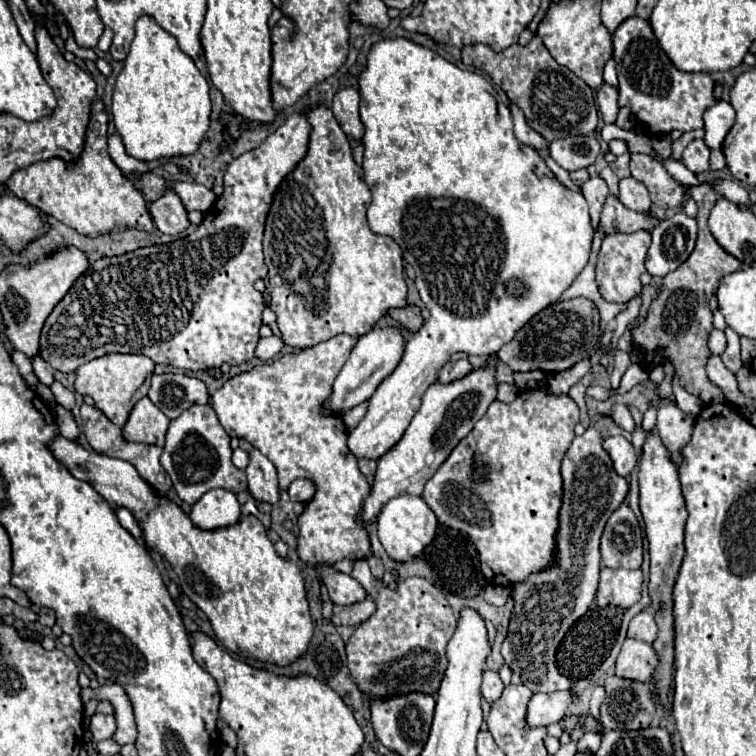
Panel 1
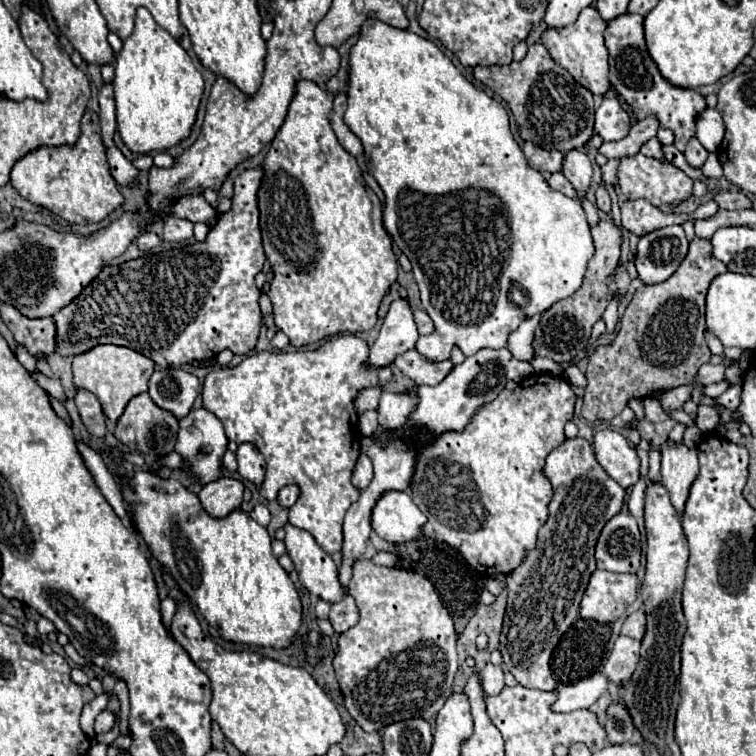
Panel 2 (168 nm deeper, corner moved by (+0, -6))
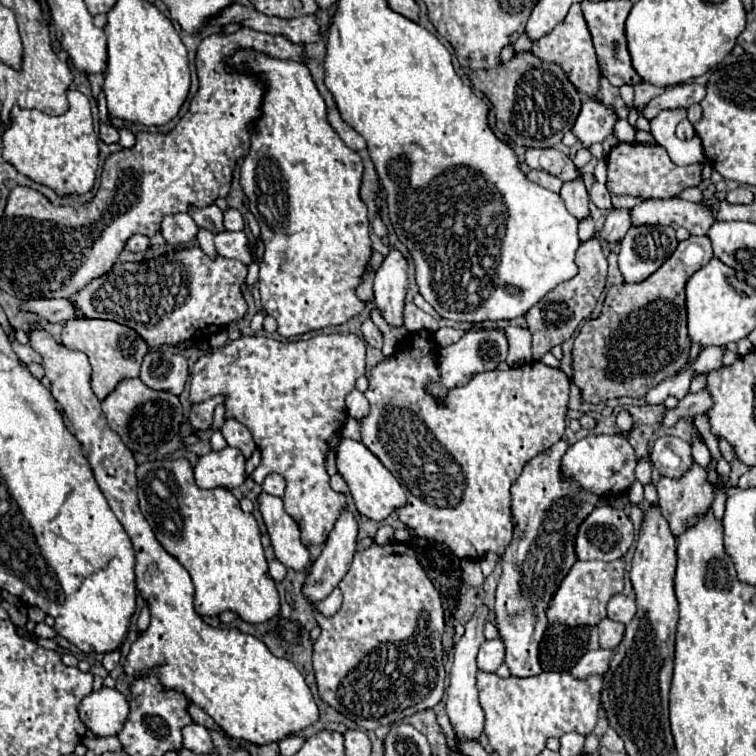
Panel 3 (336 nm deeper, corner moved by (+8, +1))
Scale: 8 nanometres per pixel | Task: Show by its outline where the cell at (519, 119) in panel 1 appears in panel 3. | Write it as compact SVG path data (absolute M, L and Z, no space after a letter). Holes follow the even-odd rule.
M528 149L526 151L526 165L530 169L544 169L548 173L552 171L552 175L562 179L564 183L580 177L580 171L572 163L572 159L556 149Z

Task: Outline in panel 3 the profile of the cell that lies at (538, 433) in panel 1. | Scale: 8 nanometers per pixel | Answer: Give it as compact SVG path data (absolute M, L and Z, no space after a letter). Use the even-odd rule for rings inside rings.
M428 331L412 333L410 339L404 339L390 357L386 357L382 363L378 363L370 371L370 377L368 377L370 385L364 391L366 399L370 401L370 413L358 421L360 423L360 433L362 433L362 443L382 461L382 465L400 481L402 489L406 491L406 505L396 509L396 515L406 527L414 529L418 537L426 537L426 539L444 543L460 559L464 559L464 557L466 559L482 559L488 551L494 551L494 553L502 555L506 545L510 543L510 537L512 537L512 531L514 531L512 509L510 509L510 487L518 479L518 473L522 473L522 467L532 457L536 457L538 453L550 449L554 443L558 443L562 439L562 435L564 435L564 419L566 419L566 411L568 411L568 387L570 387L570 381L560 369L548 367L542 361L532 361L532 363L526 363L522 367L512 367L508 371L482 371L482 373L476 373L468 381L468 385L450 389L446 393L446 397L444 397L444 403L440 405L436 401L436 397L428 393L428 387L432 383L440 381L436 343L432 339L428 339L428 335L430 335Z

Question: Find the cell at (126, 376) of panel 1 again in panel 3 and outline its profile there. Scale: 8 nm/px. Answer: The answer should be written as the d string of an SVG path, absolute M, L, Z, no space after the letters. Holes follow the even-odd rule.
M68 319L62 329L62 343L70 349L82 349L88 355L92 365L92 389L98 399L106 397L118 385L118 381L126 377L138 377L142 359L148 353L146 341L134 329L108 319Z

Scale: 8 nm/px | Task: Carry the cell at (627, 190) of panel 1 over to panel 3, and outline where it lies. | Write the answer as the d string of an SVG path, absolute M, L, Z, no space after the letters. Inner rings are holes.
M612 209L610 215L606 217L602 231L600 231L600 239L608 241L608 243L616 243L626 235L628 229L630 229L628 209Z

